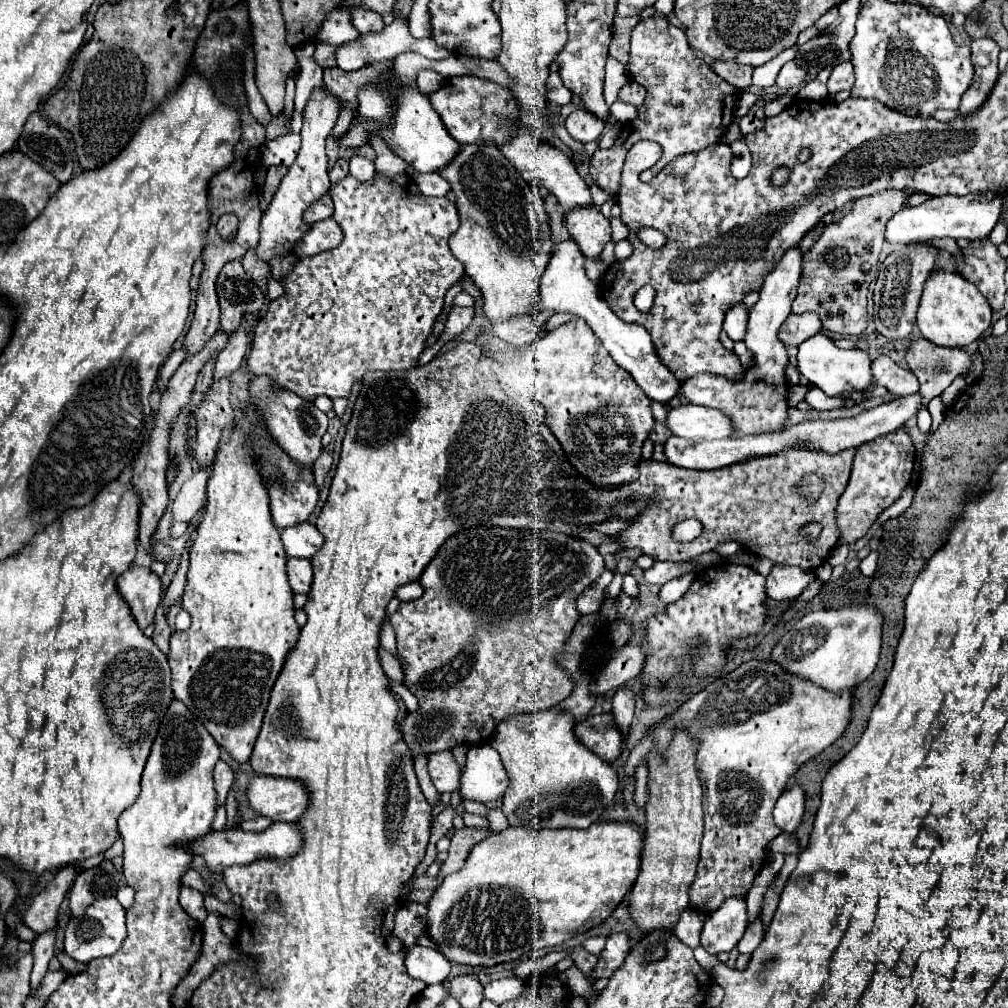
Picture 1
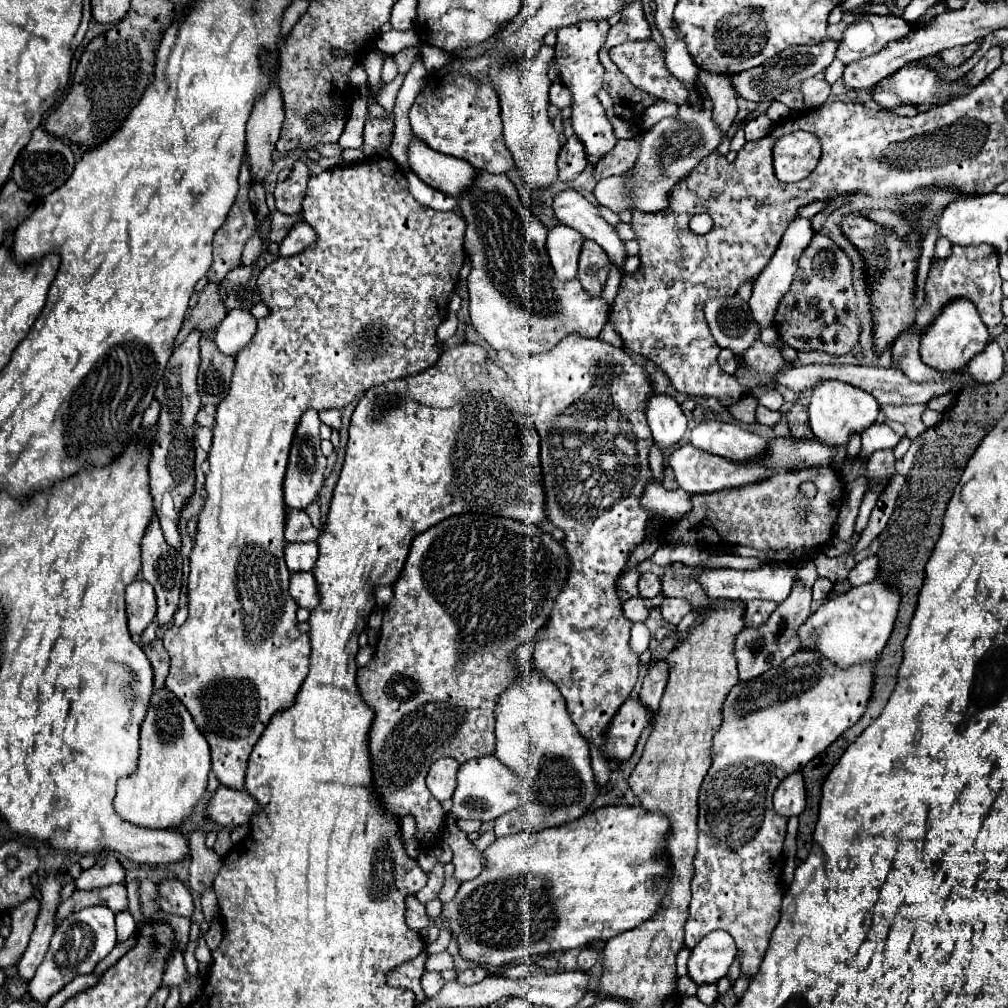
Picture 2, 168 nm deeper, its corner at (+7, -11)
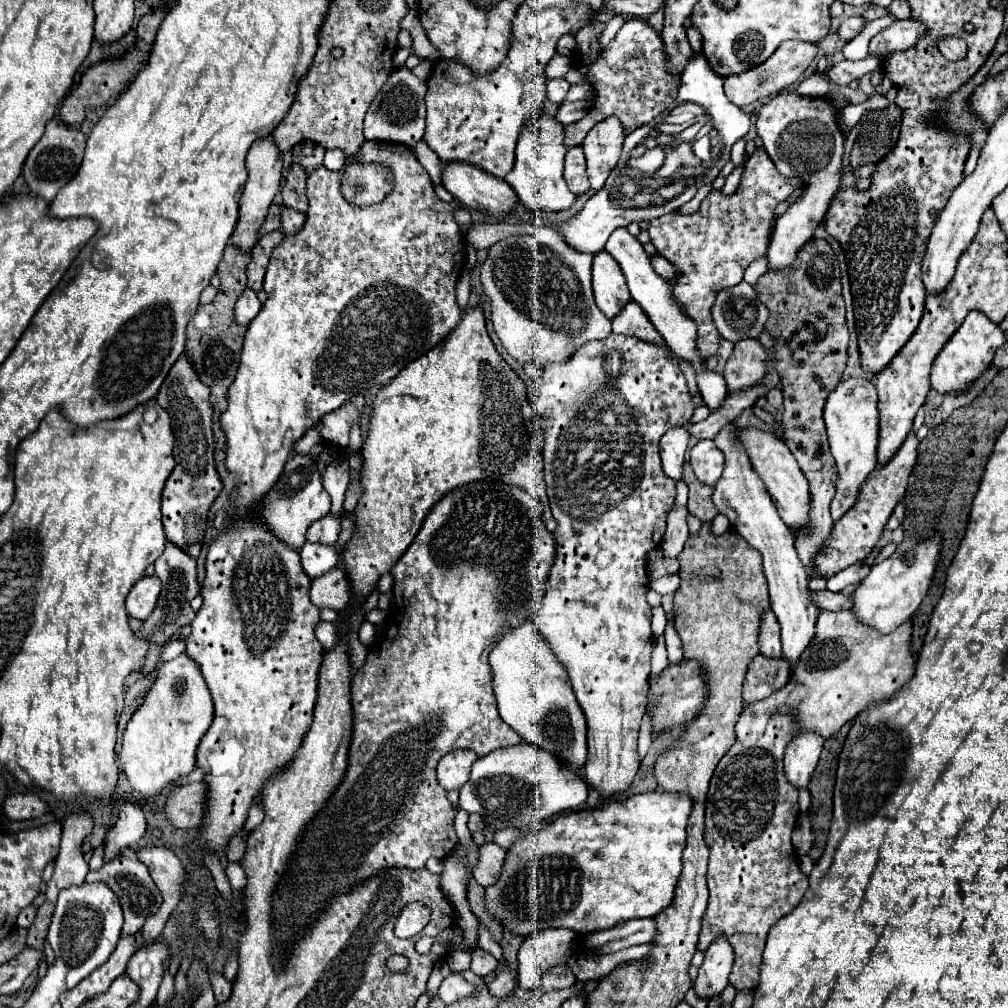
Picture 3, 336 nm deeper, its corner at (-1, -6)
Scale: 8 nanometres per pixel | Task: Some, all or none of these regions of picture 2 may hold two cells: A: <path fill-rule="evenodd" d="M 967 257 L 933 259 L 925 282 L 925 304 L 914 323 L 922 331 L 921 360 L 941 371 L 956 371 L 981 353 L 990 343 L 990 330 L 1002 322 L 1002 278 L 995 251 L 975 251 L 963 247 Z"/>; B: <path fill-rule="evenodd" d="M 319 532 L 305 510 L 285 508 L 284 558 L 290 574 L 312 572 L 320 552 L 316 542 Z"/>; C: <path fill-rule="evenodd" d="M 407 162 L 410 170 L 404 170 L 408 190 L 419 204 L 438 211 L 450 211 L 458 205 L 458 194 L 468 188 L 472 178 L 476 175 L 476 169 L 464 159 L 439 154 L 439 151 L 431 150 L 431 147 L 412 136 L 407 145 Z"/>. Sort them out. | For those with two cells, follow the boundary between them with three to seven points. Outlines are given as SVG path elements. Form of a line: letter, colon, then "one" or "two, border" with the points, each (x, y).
A: two, border (989, 330), (980, 319), (974, 305), (961, 296), (949, 300), (922, 332)
B: two, border (286, 542), (308, 540), (315, 542)
C: two, border (409, 170), (426, 184), (457, 197)

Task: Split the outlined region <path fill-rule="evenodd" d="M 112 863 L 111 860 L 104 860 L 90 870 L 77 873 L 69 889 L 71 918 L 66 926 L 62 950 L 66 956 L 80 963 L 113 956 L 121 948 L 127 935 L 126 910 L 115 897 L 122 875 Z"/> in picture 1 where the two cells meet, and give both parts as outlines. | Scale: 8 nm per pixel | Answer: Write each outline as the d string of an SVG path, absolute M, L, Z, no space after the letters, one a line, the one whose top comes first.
M104 860L98 866L77 873L69 889L69 912L71 916L81 916L94 900L115 896L121 874L111 860Z
M106 896L94 900L81 916L71 916L67 925L62 950L69 958L89 963L97 958L113 956L121 948L127 935L126 910L115 896Z

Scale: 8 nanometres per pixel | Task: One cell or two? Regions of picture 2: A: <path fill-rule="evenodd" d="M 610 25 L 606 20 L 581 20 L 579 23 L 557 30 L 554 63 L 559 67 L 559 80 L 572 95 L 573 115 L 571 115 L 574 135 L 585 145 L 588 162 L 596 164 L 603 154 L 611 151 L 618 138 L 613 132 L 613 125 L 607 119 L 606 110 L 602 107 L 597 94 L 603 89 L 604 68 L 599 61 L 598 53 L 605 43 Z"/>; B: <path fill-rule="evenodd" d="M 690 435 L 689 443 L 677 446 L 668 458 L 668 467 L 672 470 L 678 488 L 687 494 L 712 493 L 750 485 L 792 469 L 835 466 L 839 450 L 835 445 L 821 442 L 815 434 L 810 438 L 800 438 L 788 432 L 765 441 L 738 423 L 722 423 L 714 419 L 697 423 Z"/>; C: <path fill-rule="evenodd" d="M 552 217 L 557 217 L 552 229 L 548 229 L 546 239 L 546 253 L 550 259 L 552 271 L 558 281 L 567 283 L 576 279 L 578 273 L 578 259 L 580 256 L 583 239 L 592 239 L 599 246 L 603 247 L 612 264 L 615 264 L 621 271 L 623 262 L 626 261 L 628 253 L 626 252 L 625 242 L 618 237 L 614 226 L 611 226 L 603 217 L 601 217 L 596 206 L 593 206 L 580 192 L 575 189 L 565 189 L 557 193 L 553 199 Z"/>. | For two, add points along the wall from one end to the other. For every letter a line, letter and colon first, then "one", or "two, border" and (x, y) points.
A: one
B: two, border (766, 441), (764, 451), (747, 461), (732, 460), (688, 443)
C: two, border (555, 223), (567, 224), (575, 228), (584, 237)

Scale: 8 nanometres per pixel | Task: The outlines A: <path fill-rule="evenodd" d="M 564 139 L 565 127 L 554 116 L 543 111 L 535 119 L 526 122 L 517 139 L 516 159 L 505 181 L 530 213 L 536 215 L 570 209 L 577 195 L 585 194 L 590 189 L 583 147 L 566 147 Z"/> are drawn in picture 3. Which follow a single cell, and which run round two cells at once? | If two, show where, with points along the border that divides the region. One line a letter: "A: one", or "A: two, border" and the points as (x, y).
A: two, border (568, 147), (563, 158), (563, 179), (576, 195)

